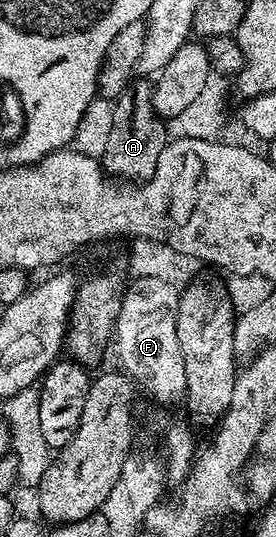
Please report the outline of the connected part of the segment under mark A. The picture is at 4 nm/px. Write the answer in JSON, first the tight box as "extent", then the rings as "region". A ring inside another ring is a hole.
{"extent":[101,78,169,182],"region":[[[135,78],[127,89],[114,101],[111,112],[111,129],[107,132],[107,141],[103,144],[101,165],[104,173],[124,182],[142,182],[148,180],[157,170],[157,158],[166,146],[169,133],[162,116],[154,110],[152,81],[147,78]]]}

